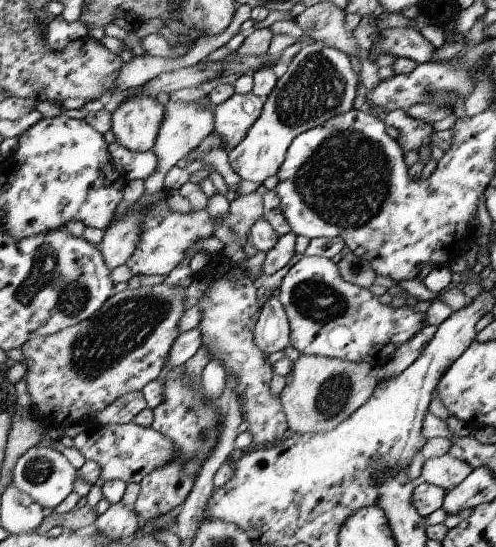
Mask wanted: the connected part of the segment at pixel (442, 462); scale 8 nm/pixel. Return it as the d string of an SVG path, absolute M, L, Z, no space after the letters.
M446 454L425 460L420 481L449 491L457 487L472 471L473 468L466 461Z

